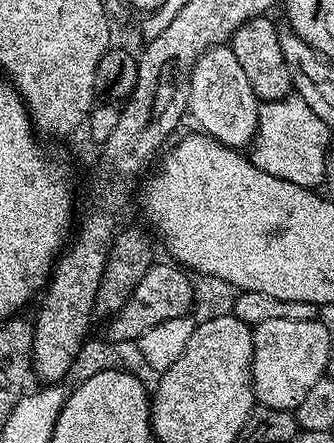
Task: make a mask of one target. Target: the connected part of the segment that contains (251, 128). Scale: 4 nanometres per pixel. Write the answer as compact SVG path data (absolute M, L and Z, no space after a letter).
M219 44L200 52L195 63L189 69L186 81L187 112L195 119L194 127L206 132L214 140L231 148L242 149L250 145L259 129L259 97L253 94L253 86L249 86L249 78L245 78L245 70L237 63L237 56L227 44Z

